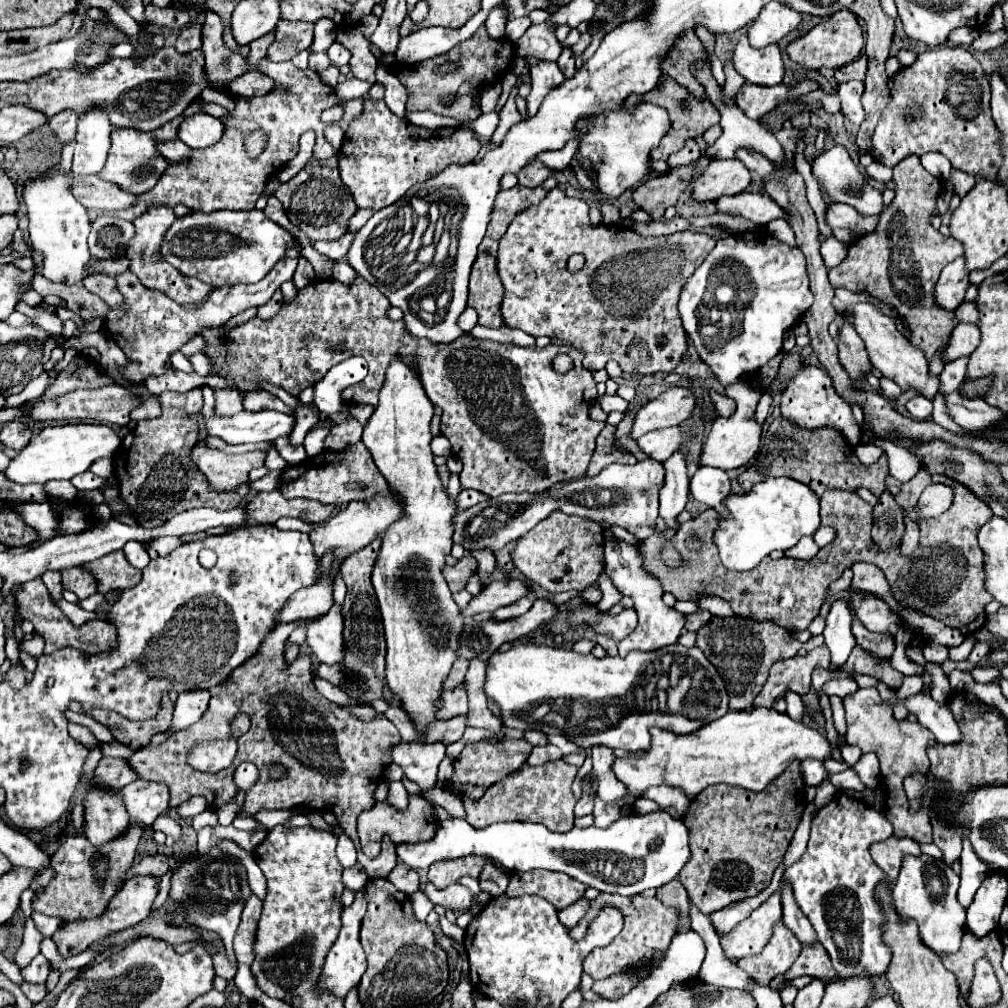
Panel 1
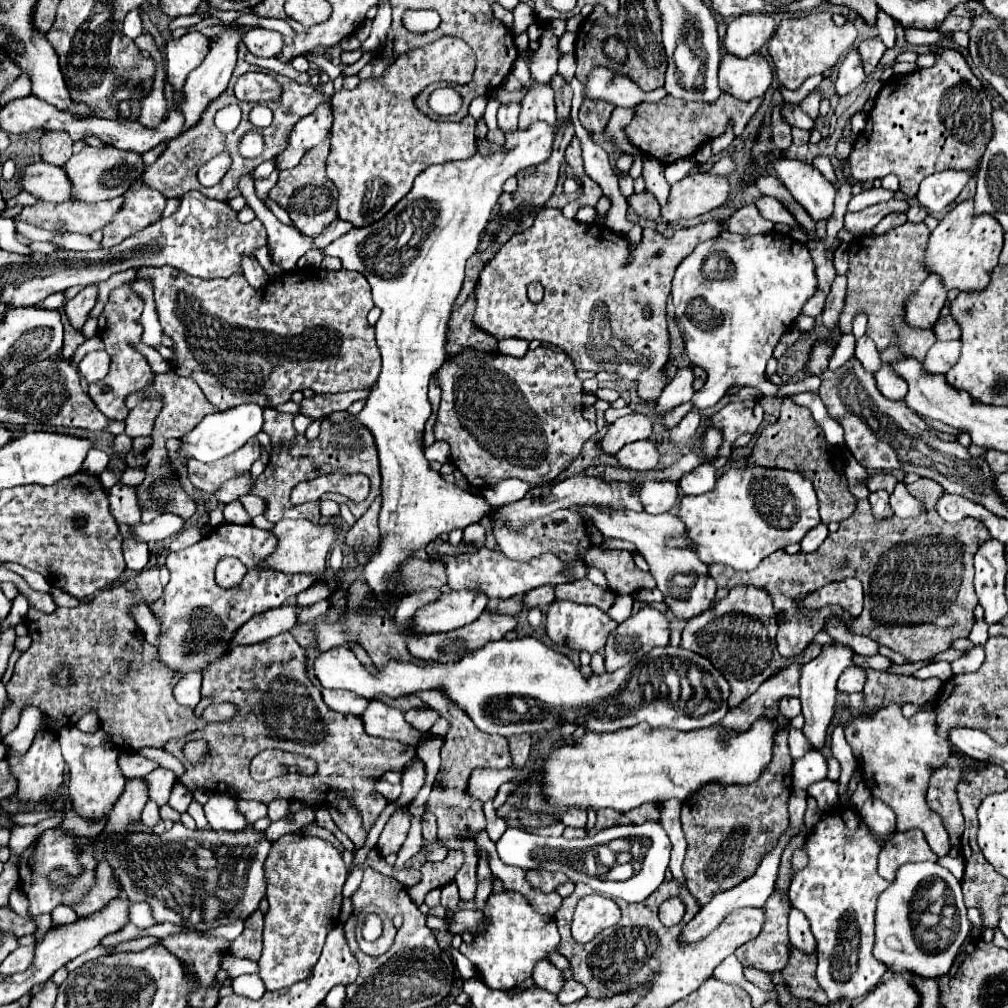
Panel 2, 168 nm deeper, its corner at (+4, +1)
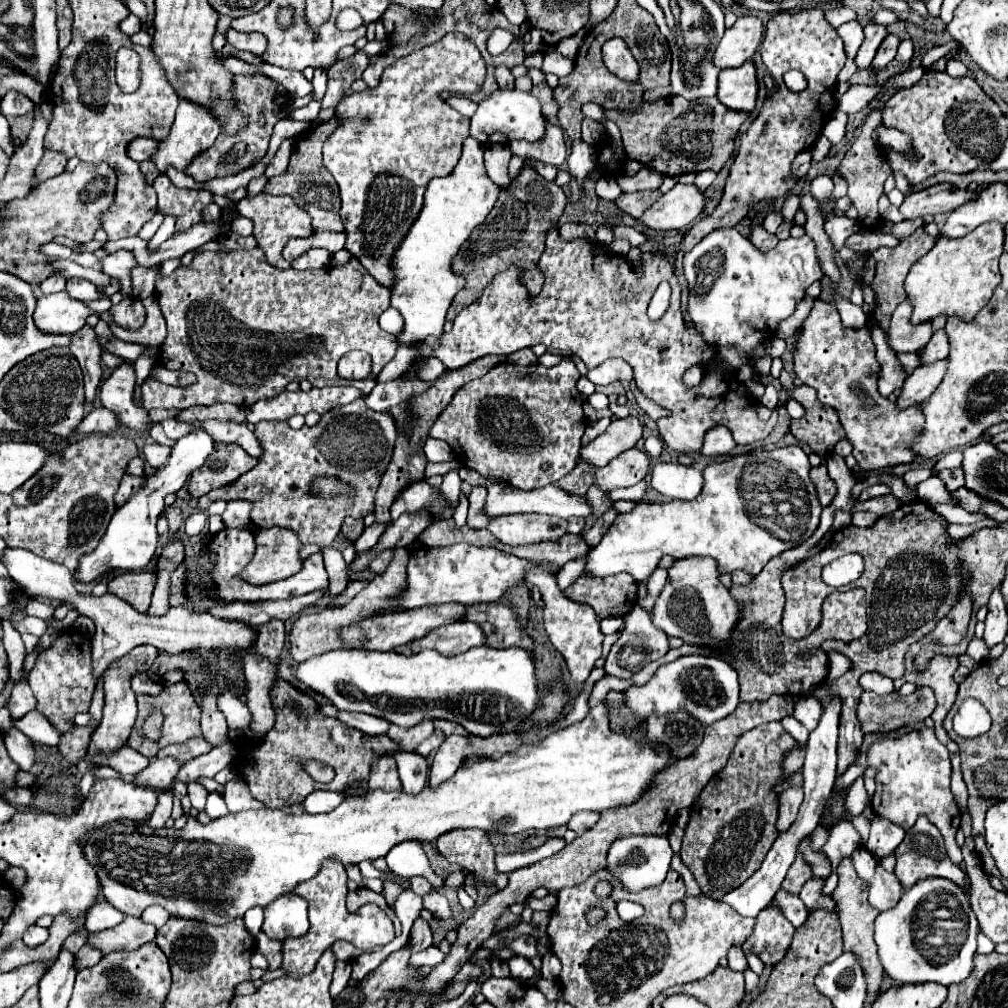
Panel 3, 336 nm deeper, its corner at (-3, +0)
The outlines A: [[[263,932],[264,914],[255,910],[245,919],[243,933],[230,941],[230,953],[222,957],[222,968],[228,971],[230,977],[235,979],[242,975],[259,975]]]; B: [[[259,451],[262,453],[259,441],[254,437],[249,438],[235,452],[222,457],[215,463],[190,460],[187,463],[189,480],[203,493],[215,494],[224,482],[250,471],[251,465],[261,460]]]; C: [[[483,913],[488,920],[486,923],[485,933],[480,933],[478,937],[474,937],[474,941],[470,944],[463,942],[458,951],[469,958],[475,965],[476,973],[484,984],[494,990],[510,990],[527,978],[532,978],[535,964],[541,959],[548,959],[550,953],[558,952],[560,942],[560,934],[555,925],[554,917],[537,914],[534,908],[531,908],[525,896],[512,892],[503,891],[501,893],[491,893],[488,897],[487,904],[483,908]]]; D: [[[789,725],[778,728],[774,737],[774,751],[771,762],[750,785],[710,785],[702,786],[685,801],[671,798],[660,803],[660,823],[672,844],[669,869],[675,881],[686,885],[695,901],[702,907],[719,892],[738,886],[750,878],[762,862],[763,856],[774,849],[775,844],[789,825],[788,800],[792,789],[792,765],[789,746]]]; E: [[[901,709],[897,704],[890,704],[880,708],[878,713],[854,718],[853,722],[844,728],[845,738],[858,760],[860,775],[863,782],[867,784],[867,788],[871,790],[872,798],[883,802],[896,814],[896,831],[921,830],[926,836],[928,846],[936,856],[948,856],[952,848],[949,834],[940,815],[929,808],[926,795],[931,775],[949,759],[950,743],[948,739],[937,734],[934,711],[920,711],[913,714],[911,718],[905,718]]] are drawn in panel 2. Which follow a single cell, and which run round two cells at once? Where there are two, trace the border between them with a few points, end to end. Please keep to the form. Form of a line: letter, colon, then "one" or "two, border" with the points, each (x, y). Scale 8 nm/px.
A: two, border (229, 953), (235, 958), (247, 958), (257, 962)
B: one
C: one
D: two, border (682, 801), (679, 820), (686, 846), (681, 870), (686, 884)
E: one

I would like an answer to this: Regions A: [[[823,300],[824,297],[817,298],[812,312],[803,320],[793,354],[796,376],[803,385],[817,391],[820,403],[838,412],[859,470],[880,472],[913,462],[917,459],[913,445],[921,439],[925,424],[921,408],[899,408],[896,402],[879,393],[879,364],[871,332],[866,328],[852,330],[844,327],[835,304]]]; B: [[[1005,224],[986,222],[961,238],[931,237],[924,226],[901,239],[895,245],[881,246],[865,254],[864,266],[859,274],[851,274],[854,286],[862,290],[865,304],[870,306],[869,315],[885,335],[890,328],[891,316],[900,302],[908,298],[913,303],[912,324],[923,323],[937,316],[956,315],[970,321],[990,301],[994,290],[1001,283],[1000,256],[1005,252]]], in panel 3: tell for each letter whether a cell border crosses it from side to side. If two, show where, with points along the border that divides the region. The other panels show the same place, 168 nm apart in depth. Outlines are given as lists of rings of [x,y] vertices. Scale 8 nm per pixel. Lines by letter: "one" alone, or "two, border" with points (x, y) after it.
A: one
B: two, border (935, 238), (931, 247), (909, 268), (903, 282), (907, 297)

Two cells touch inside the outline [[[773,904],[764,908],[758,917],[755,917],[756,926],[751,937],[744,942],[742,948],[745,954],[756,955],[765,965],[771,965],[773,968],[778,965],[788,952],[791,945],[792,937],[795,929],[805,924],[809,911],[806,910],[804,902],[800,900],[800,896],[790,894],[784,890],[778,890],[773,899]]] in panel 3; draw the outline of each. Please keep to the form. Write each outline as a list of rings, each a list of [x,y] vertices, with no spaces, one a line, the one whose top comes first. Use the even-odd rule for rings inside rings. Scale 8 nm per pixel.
[[[778,890],[773,902],[781,909],[784,917],[792,923],[795,929],[805,924],[809,911],[806,910],[804,902],[800,900],[799,895],[792,895],[784,890]]]
[[[775,903],[764,908],[755,921],[753,934],[742,948],[745,954],[756,955],[762,963],[774,968],[788,952],[795,928]]]

